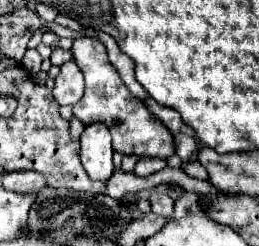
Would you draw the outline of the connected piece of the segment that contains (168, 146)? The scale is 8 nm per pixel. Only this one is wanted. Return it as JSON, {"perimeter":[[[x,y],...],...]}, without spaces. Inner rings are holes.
{"perimeter":[[[79,37],[73,41],[73,59],[85,75],[85,93],[79,103],[73,107],[77,119],[85,125],[89,123],[105,123],[113,135],[113,151],[121,155],[137,155],[137,157],[159,157],[169,159],[175,153],[175,143],[171,131],[149,113],[145,103],[131,95],[131,91],[121,81],[119,73],[107,59],[107,51],[99,39]]]}

